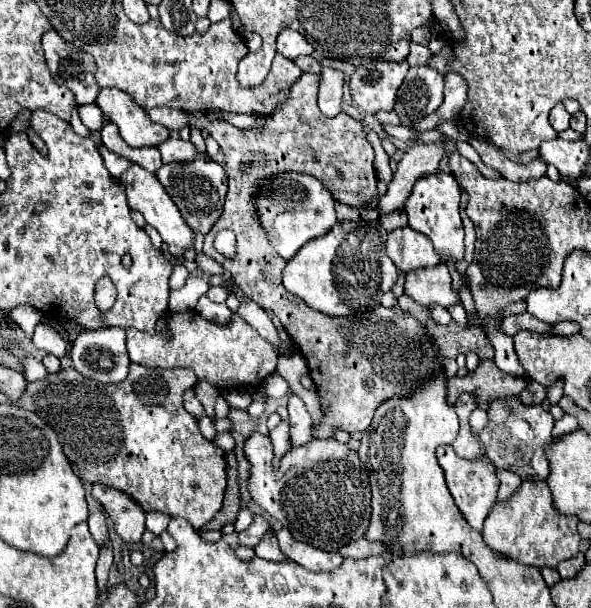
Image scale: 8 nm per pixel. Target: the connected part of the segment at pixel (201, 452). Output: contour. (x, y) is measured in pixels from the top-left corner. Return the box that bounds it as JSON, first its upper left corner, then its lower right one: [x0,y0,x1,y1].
[18,364,226,528]

